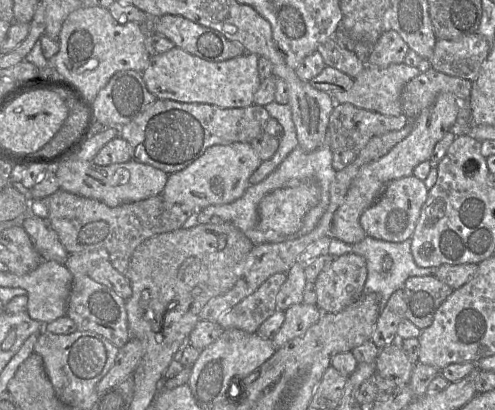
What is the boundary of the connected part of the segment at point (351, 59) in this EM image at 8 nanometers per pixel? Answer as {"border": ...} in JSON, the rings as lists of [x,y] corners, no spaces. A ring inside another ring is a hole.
{"border":[[[334,37],[320,43],[316,51],[321,54],[327,66],[336,68],[352,78],[355,78],[367,64],[354,52],[339,44]]]}

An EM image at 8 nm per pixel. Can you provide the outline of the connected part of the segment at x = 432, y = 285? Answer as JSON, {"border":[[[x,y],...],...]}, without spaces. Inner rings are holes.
{"border":[[[433,275],[409,277],[402,290],[406,303],[405,318],[420,330],[432,324],[437,309],[453,292],[450,286]]]}

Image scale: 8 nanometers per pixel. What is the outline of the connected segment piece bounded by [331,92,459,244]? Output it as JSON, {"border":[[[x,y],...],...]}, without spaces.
{"border":[[[440,93],[435,102],[410,121],[413,123],[411,133],[396,144],[387,154],[365,165],[354,178],[348,193],[334,214],[331,236],[347,244],[356,244],[367,237],[360,224],[362,213],[373,205],[385,191],[389,182],[413,175],[414,168],[430,160],[434,147],[444,135],[456,130],[459,112],[459,100],[451,93]]]}

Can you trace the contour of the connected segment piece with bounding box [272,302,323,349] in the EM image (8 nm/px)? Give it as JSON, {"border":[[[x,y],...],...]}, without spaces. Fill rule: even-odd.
{"border":[[[303,302],[290,306],[284,311],[284,314],[284,323],[272,338],[276,349],[292,339],[302,336],[309,327],[320,320],[323,312],[317,305]]]}

